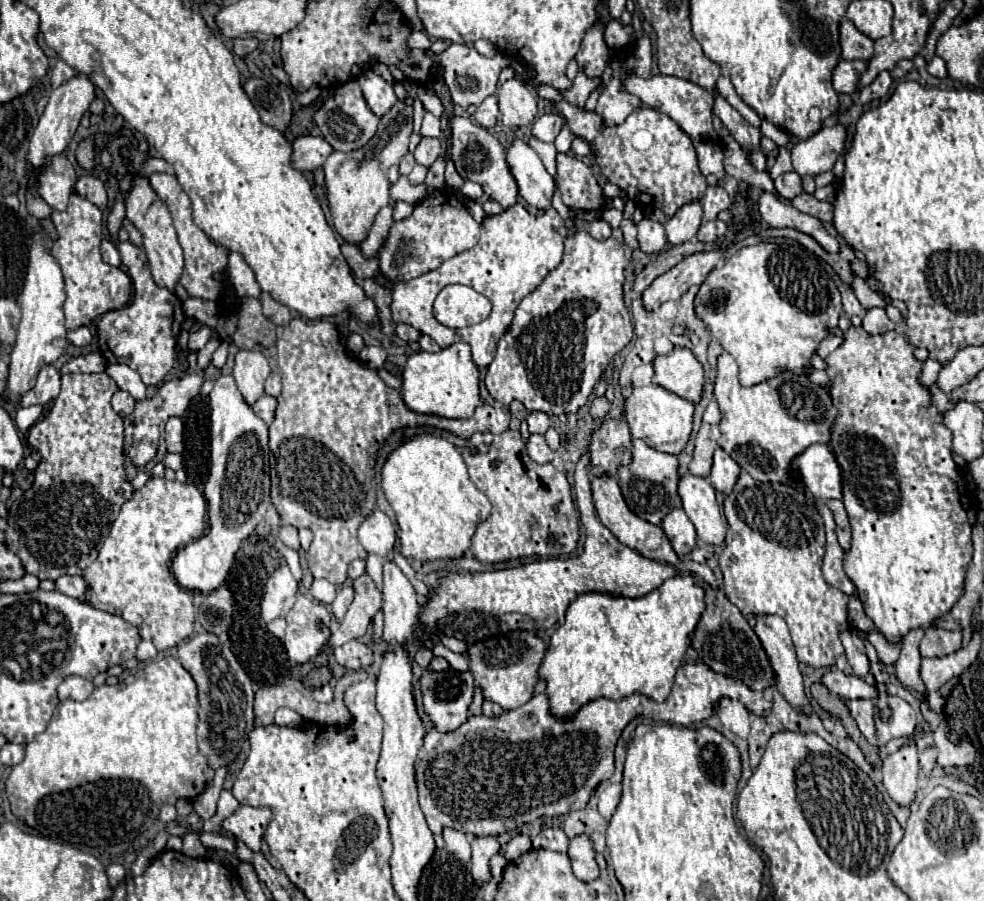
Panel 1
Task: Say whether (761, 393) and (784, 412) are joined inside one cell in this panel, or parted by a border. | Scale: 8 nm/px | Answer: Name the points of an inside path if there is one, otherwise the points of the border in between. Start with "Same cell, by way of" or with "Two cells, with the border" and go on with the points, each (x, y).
Same cell, by way of (770, 405)

